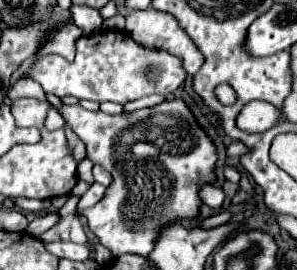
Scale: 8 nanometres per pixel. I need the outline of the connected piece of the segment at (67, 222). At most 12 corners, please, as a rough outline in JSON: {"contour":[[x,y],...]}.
{"contour":[[78,198],[58,210],[60,220],[38,238],[46,242],[88,242],[78,220]]}

